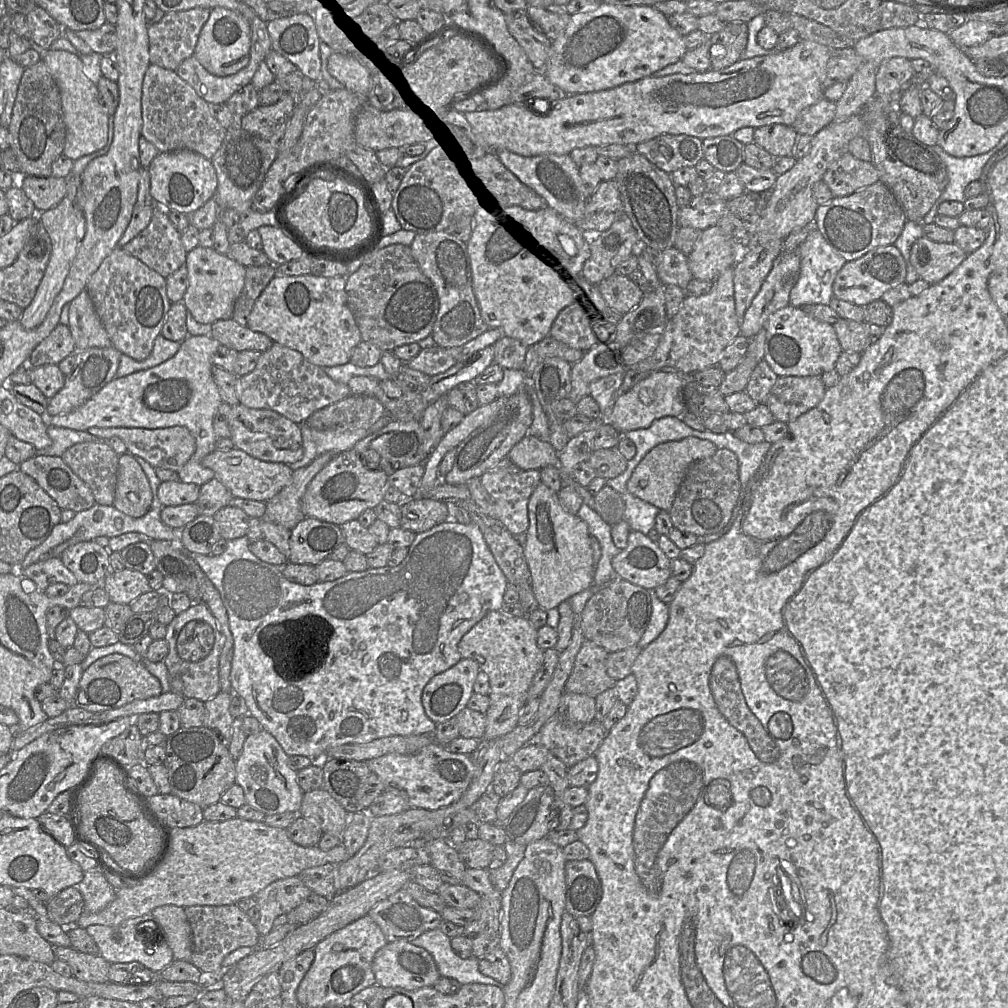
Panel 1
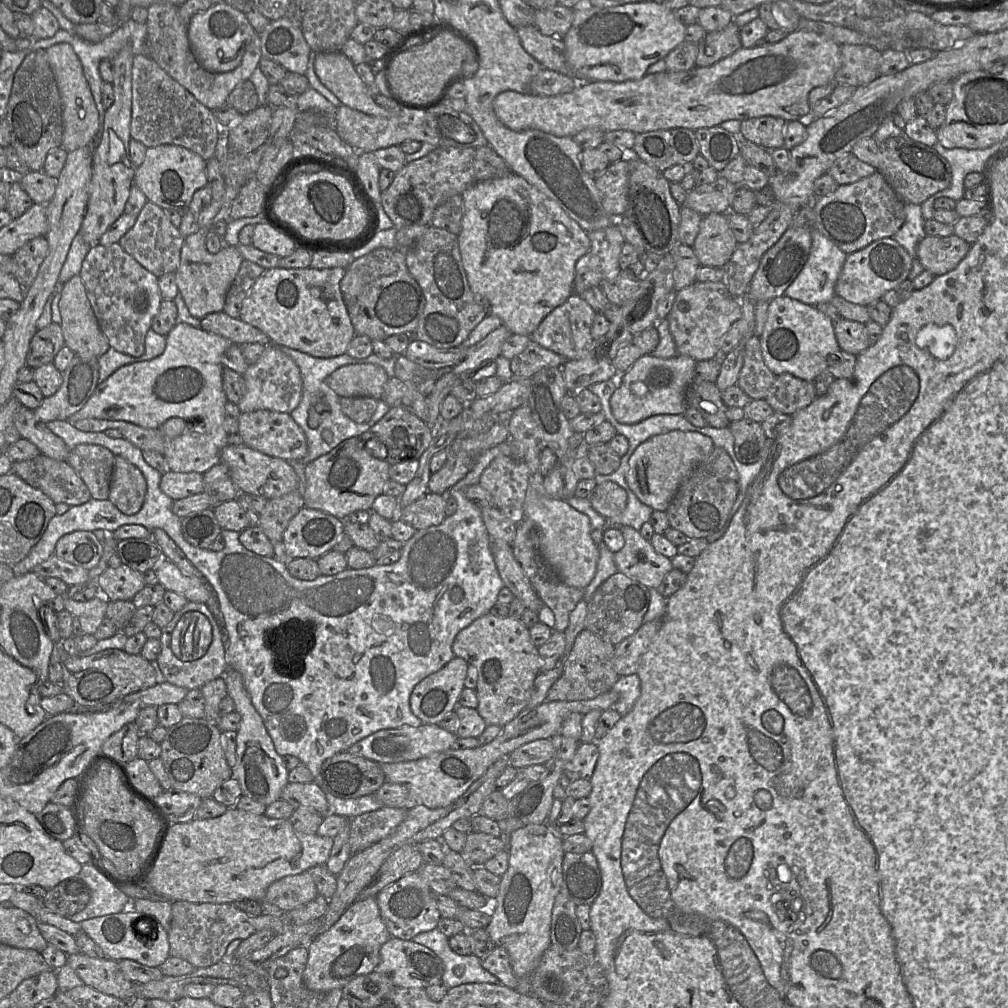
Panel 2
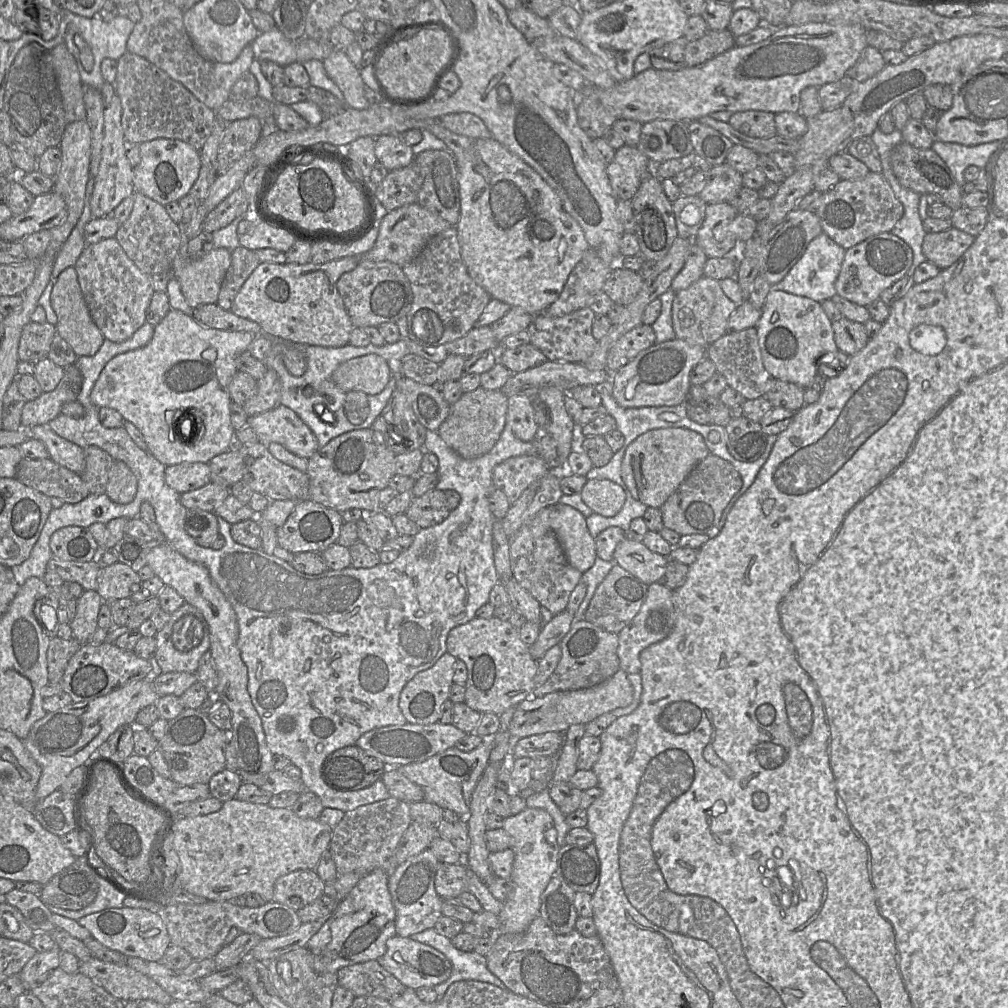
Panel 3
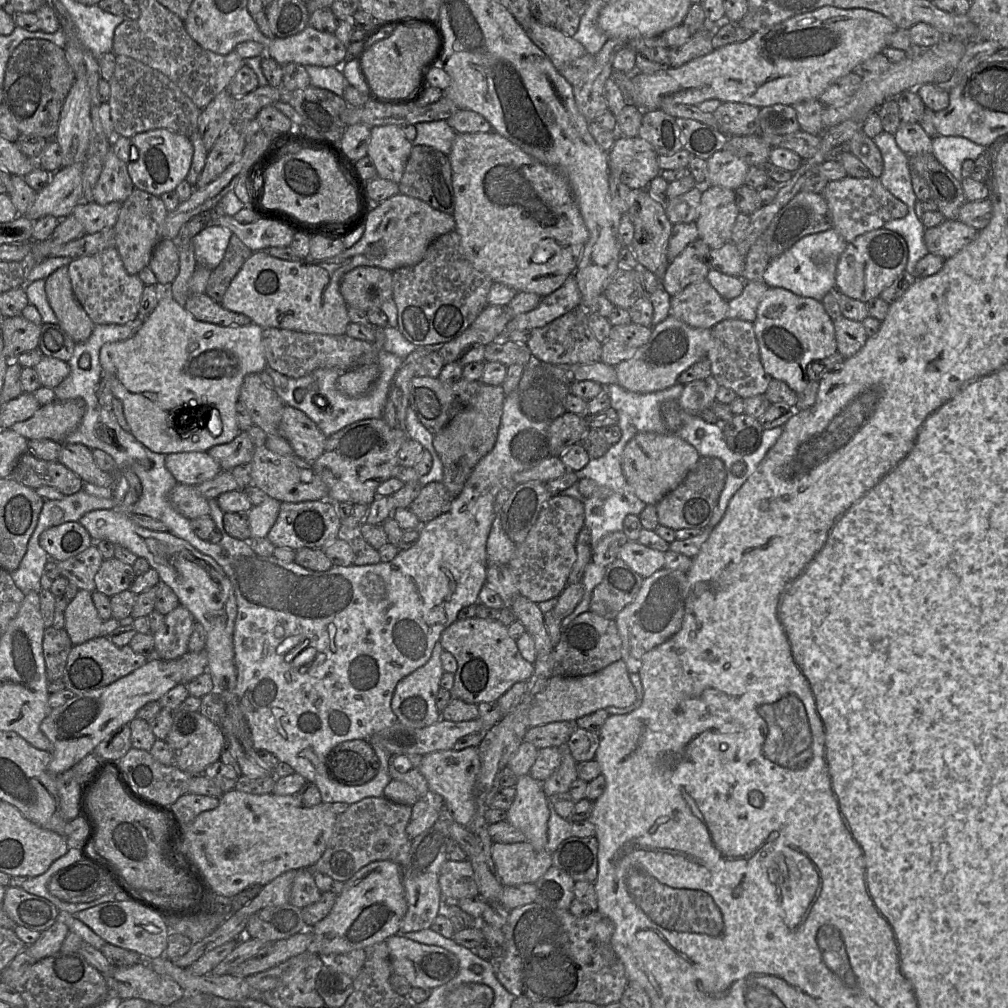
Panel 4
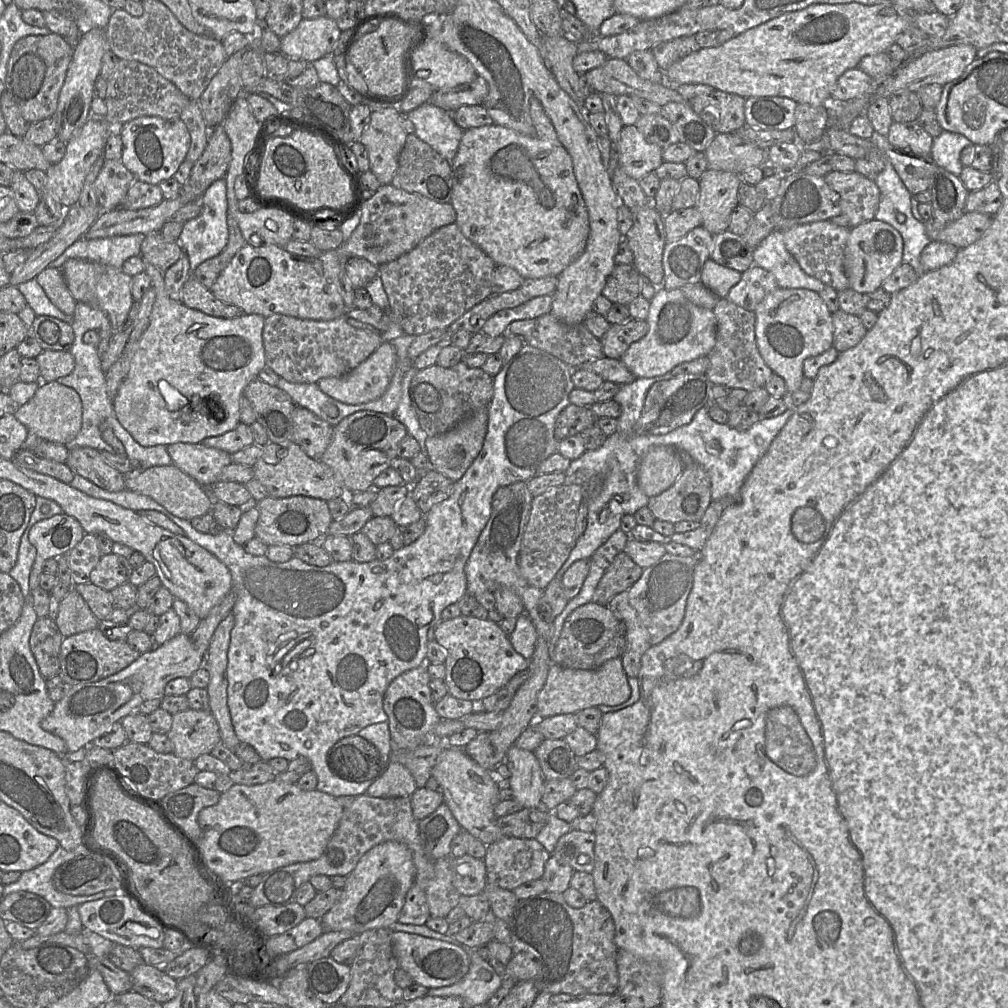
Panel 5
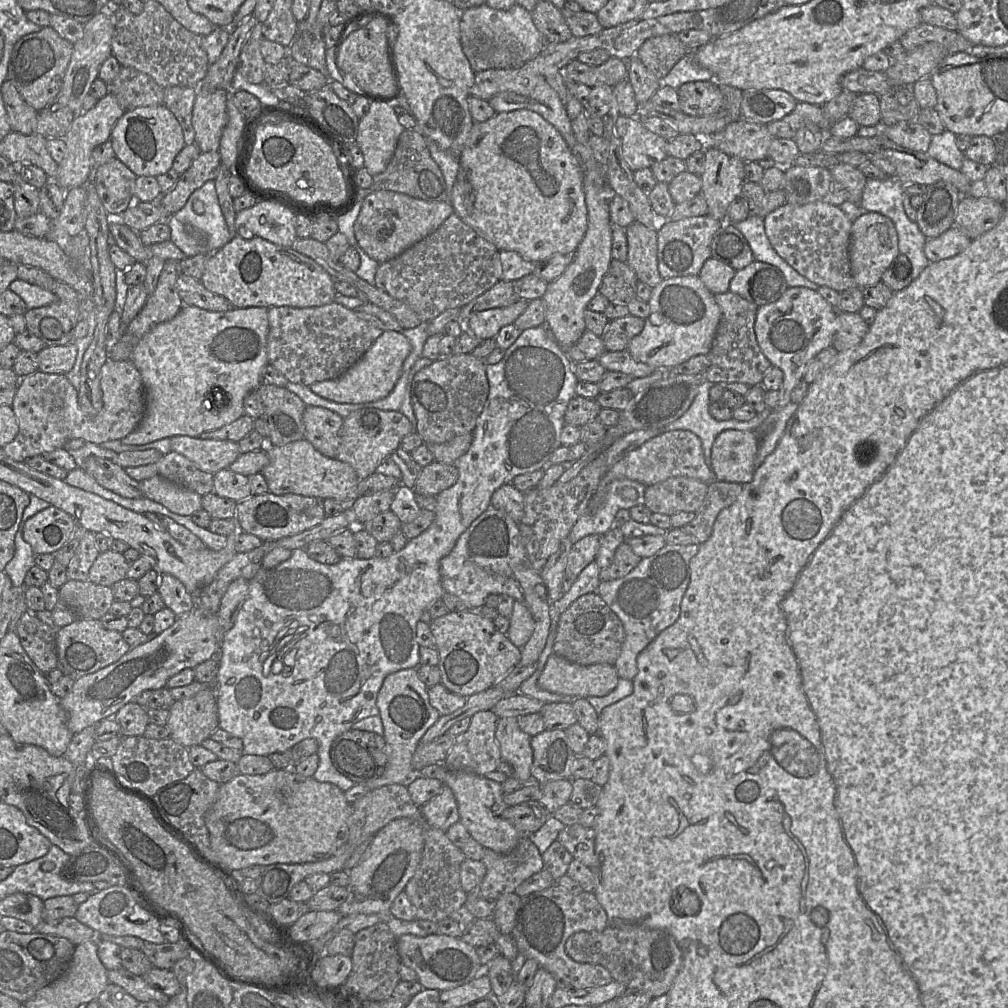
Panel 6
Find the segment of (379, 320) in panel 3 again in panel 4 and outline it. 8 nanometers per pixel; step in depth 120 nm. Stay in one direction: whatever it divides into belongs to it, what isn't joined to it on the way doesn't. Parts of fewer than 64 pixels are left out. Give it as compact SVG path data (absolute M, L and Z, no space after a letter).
M356 267L342 277L340 293L347 307L365 312L380 309L385 301L393 299L392 271L378 267Z

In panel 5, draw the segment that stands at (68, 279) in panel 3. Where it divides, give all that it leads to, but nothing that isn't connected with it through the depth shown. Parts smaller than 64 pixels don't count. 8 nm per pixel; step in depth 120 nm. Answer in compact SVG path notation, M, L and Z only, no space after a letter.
M49 266L35 279L53 305L64 314L73 316L77 302L71 295L60 269Z

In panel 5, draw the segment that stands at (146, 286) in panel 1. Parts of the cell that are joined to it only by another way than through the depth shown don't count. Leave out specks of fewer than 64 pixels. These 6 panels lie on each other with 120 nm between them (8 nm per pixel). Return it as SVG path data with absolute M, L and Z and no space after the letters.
M76 258L67 260L60 270L76 302L106 313L113 334L115 331L119 331L126 322L134 303L131 291L132 276L109 265Z

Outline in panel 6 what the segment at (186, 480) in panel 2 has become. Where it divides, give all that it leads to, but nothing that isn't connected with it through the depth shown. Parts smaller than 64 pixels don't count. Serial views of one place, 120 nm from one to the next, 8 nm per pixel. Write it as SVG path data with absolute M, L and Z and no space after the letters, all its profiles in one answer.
M170 437L171 449L189 459L200 470L215 474L228 468L241 454L239 444L230 440Z

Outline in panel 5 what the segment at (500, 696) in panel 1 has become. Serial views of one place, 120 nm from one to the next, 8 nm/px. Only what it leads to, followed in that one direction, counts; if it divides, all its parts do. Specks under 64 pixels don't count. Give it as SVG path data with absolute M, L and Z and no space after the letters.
M458 616L441 621L434 629L435 640L445 648L445 683L452 696L471 701L481 701L505 687L518 672L530 665L513 647L499 624L470 616Z

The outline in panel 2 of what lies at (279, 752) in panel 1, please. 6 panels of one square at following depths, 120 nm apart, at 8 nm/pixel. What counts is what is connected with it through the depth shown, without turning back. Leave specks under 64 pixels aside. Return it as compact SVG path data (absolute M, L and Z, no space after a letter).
M227 668L223 678L228 696L234 701L235 711L241 716L236 738L236 764L232 768L232 777L238 780L243 795L268 806L281 799L282 790L289 782L289 771L285 767L283 757L276 752L262 718L251 702L240 673Z

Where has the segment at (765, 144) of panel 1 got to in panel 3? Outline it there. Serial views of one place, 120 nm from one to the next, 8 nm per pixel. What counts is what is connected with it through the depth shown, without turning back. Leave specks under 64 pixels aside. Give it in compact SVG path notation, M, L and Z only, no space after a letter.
M766 111L734 112L728 121L735 130L753 138L770 138L777 135L775 114Z

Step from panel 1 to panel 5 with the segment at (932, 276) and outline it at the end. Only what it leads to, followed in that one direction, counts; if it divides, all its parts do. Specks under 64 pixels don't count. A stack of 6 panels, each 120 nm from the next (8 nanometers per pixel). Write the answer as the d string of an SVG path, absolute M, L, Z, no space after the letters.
M965 212L959 219L944 228L935 228L932 221L926 223L927 234L932 241L946 242L963 249L976 242L991 226L993 216L979 212Z

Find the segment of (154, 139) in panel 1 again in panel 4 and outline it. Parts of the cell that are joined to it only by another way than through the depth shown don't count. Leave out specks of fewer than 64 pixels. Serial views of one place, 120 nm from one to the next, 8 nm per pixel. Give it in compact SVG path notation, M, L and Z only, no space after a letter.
M117 55L109 84L108 103L117 134L131 138L141 132L163 128L190 138L198 131L201 109L160 71L131 57Z

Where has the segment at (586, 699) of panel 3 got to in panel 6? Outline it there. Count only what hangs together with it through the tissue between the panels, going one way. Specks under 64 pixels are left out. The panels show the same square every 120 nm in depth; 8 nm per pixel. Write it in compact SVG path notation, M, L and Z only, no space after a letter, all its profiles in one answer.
M552 653L541 673L538 685L549 692L576 698L605 696L618 684L613 664L581 665Z

